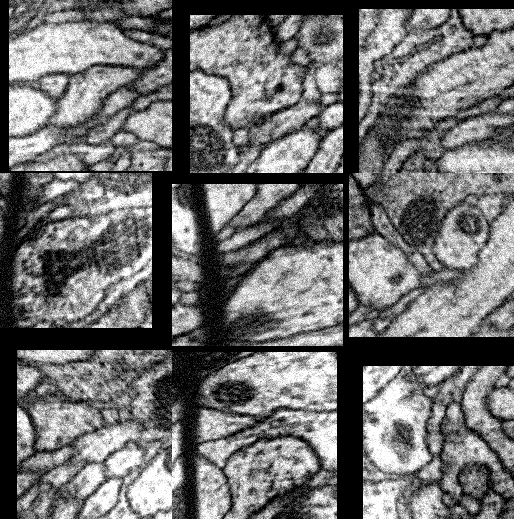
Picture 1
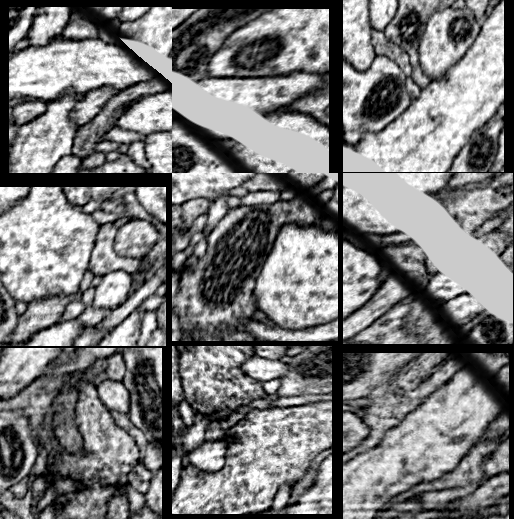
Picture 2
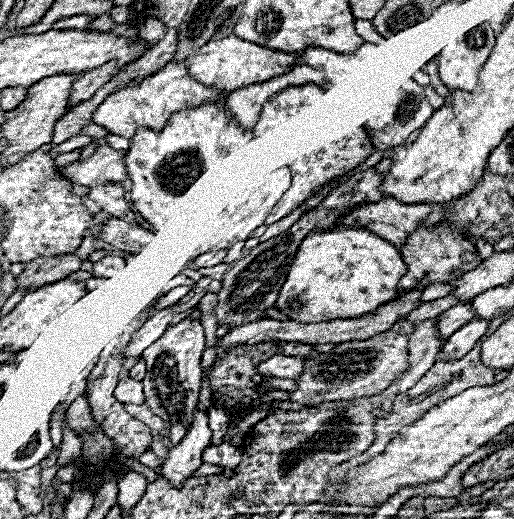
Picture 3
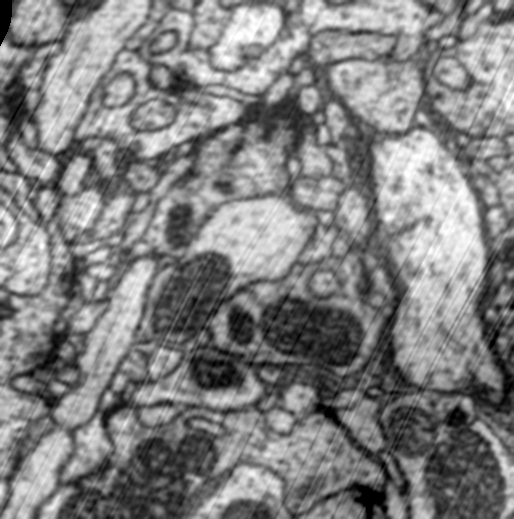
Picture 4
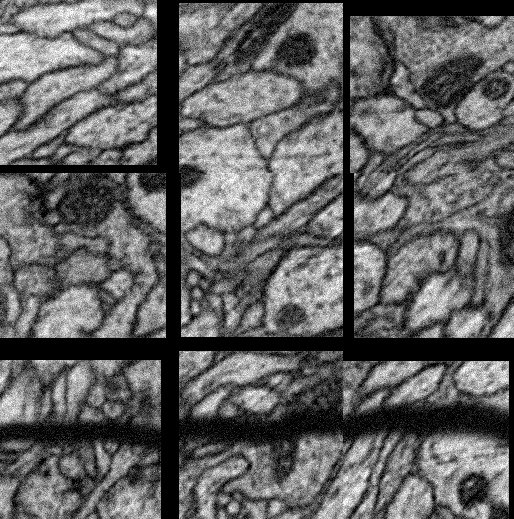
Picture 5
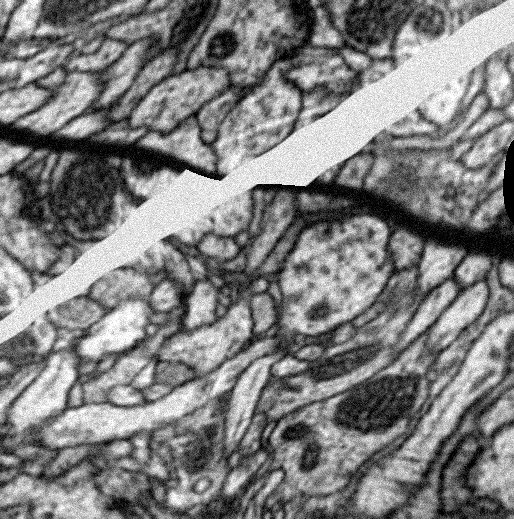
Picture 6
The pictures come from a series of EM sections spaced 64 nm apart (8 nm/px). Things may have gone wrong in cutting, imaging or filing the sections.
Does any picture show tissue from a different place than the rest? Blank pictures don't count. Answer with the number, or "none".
4

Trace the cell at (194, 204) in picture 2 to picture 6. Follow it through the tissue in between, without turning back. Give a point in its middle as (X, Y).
(215, 246)

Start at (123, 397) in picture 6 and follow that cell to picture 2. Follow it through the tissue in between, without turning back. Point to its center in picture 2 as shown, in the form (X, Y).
(111, 394)

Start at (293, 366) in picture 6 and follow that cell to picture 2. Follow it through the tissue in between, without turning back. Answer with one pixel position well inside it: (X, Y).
(261, 369)

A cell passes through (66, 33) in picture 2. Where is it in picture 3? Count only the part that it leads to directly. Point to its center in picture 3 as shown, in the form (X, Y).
(79, 23)

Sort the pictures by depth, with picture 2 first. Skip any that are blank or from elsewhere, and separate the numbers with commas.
2, 3, 1, 5, 6

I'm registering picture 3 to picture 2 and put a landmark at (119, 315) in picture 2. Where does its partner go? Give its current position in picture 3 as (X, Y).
(139, 321)

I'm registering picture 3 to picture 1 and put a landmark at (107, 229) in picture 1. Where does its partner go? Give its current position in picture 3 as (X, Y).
(320, 420)

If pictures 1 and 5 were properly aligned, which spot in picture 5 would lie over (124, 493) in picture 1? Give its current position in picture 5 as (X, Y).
(451, 376)

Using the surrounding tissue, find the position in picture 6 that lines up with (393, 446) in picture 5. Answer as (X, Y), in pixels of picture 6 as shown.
(454, 460)

